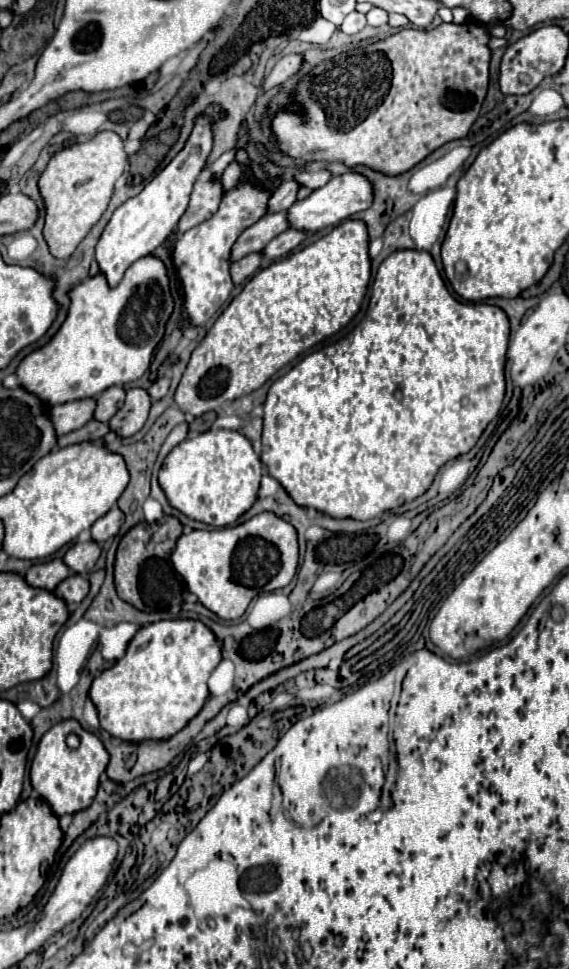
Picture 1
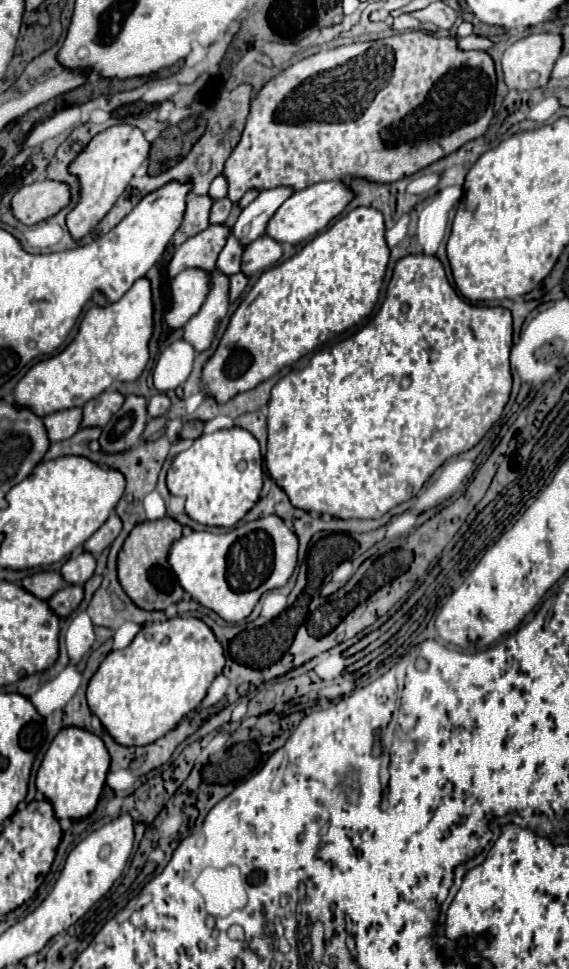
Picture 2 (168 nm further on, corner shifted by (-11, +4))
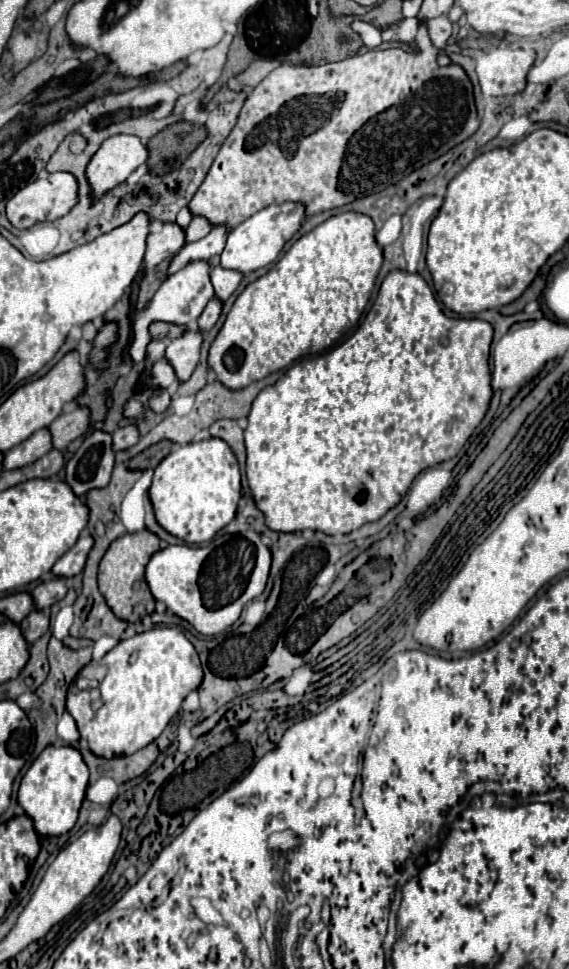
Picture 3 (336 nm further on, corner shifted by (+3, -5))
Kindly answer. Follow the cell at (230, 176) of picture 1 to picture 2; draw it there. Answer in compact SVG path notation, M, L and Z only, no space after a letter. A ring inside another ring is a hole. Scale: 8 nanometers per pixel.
M224 199L224 205L214 205L214 207L212 207L210 221L212 221L212 223L224 223L224 221L228 219L228 215L230 215L230 209L232 209L230 201Z

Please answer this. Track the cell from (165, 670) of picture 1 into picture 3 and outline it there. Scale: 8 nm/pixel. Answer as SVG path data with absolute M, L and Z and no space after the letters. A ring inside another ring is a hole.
M158 626L128 640L120 640L104 658L86 664L86 668L78 672L74 684L70 684L70 692L66 696L66 710L76 720L80 736L88 742L88 748L96 756L128 756L148 746L162 734L172 716L180 710L182 700L188 696L188 692L200 686L202 676L204 674L198 660L198 652L186 640L186 636L176 628Z

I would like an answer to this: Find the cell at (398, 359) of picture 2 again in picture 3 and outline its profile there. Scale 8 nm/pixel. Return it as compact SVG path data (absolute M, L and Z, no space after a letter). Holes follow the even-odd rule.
M392 270L382 282L378 298L372 304L372 310L366 314L360 328L346 342L342 342L340 346L332 348L326 354L320 354L316 358L304 358L302 364L290 366L290 370L274 386L264 388L252 402L248 414L248 426L244 430L246 478L256 508L266 518L266 526L274 532L298 532L310 528L336 536L336 534L348 534L368 522L376 522L378 518L382 518L390 508L394 508L404 498L412 480L422 470L454 458L458 450L466 444L474 428L482 422L492 398L492 386L490 386L492 376L488 368L490 342L492 342L492 326L486 320L446 316L440 310L436 298L432 296L430 286L424 282L420 274Z

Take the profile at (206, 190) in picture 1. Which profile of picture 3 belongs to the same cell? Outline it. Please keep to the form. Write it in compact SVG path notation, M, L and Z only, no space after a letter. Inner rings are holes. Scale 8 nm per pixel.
M152 222L146 238L144 268L154 268L178 252L184 246L184 236L184 230L174 222L162 226L158 226L158 222Z

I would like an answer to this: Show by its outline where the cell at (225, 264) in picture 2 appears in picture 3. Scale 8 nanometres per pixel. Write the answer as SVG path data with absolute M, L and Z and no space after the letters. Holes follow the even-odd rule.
M202 260L202 262L192 262L188 264L186 268L182 268L180 272L168 276L162 286L158 288L158 292L154 294L154 298L148 302L148 306L136 316L134 324L132 324L132 344L128 348L128 354L132 358L140 356L138 360L142 362L144 358L144 348L148 346L150 342L150 334L148 334L148 326L154 322L154 320L164 320L164 322L174 322L174 324L190 324L194 326L198 316L202 314L202 310L206 308L208 300L214 296L214 290L212 290L212 284L210 284L210 270L208 270L208 264Z

